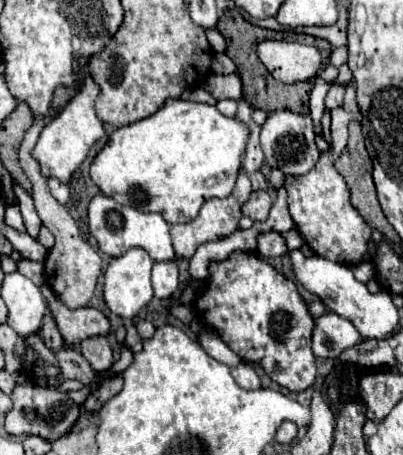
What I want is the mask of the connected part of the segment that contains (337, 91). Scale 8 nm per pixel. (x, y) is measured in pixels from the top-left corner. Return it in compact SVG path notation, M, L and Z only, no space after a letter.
M334 84L334 86L328 90L328 96L326 96L326 106L328 106L330 110L334 110L336 106L340 106L340 104L342 104L344 90L346 90L346 84Z

